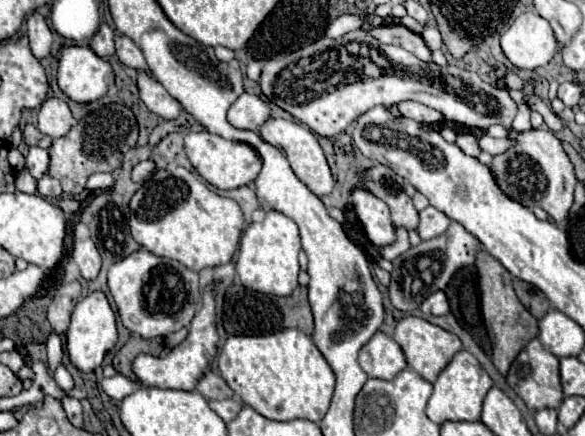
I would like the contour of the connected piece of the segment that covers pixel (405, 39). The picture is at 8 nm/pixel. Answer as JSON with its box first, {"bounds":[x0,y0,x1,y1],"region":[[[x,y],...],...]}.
{"bounds":[369,25,431,61],"region":[[[381,25],[381,27],[373,27],[369,31],[369,35],[373,39],[377,39],[379,43],[387,43],[387,45],[399,45],[407,51],[411,51],[415,57],[419,57],[421,61],[431,61],[431,51],[427,49],[427,45],[423,43],[421,35],[409,31],[403,25]]]}

